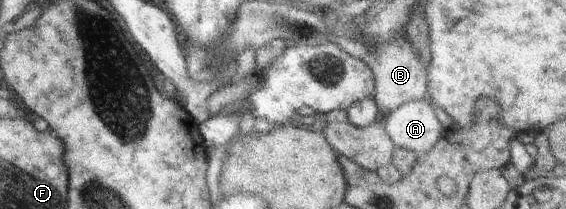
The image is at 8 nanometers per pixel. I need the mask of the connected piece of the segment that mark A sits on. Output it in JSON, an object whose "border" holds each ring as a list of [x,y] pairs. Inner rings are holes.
{"border":[[[427,99],[397,107],[387,115],[384,127],[396,148],[411,151],[416,157],[430,151],[443,132],[434,107]]]}

